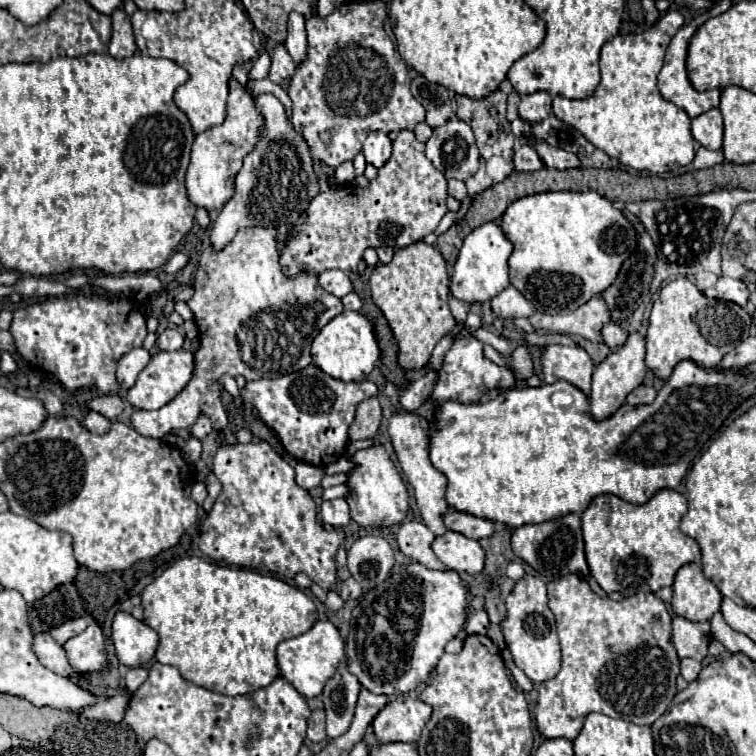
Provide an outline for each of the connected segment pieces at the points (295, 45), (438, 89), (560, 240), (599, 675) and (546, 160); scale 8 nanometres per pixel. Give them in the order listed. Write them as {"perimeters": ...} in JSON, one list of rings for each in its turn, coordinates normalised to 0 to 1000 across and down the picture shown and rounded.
{"perimeters":[[[[396,16],[382,19],[377,61],[380,61],[380,66],[390,82],[401,79],[401,71],[406,66],[406,45],[403,45],[403,21]]],[[[549,101],[546,108],[544,108],[544,122],[549,124],[549,130],[565,146],[565,159],[562,161],[570,169],[586,167],[599,153],[599,143],[597,143],[591,116],[586,116],[581,111],[573,111],[560,101]]],[[[716,254],[687,262],[668,278],[663,302],[681,325],[673,357],[676,376],[710,410],[724,415],[747,415],[747,407],[761,410],[787,389],[803,384],[813,373],[824,347],[840,333],[845,315],[840,296],[829,291],[824,278],[790,254]]],[[[747,759],[724,772],[726,804],[734,812],[739,852],[745,862],[742,886],[734,897],[713,905],[713,926],[708,934],[708,958],[721,976],[761,979],[771,963],[776,944],[800,942],[808,950],[824,950],[840,958],[861,960],[896,918],[893,899],[898,894],[898,870],[888,852],[888,812],[877,794],[864,783],[845,783],[821,796],[790,788],[776,767],[763,759]]],[[[710,185],[710,188],[705,188],[705,190],[708,190],[708,198],[710,198],[713,209],[716,209],[718,217],[726,220],[726,222],[750,225],[750,222],[763,222],[763,217],[766,217],[766,209],[761,209],[761,204],[750,204],[750,201],[742,198],[742,196],[731,196],[731,193],[726,193],[726,190],[718,188],[718,185]]]]}

